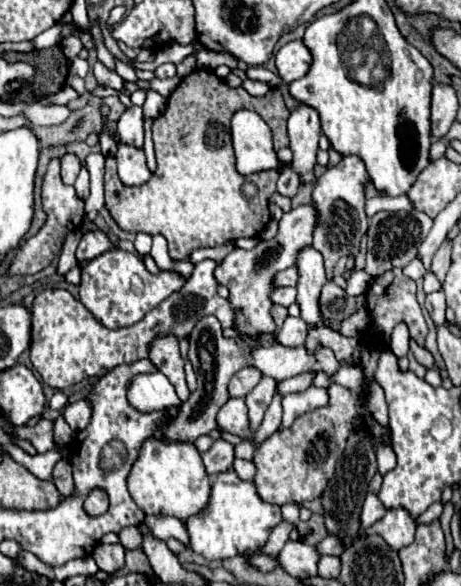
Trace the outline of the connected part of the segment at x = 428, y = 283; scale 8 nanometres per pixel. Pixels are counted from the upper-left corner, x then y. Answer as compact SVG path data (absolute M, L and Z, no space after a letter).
M427 272L427 274L423 276L423 288L425 288L425 294L439 292L439 290L441 290L441 282L439 282L439 278L437 278L433 272Z

